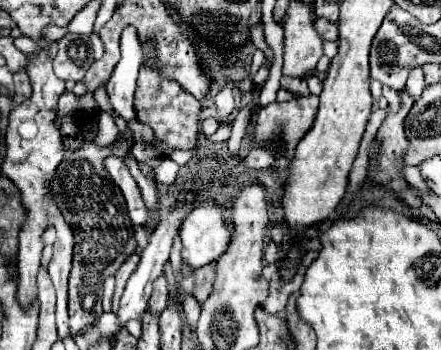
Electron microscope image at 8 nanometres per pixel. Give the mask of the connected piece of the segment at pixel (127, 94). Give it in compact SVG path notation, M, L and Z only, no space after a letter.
M127 25L121 33L121 59L115 65L109 81L107 81L107 93L111 99L113 109L125 119L131 121L135 117L133 109L133 93L137 85L139 67L143 61L143 51L137 39L137 29L133 25Z

